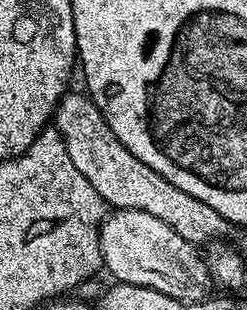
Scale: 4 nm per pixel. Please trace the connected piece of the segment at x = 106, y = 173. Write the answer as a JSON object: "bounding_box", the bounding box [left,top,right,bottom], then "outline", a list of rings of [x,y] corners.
{"bounding_box":[54,91,230,243],"outline":[[[75,91],[65,93],[56,107],[54,128],[66,143],[66,151],[74,167],[78,167],[82,175],[86,175],[90,187],[98,191],[105,206],[113,210],[146,211],[146,215],[154,215],[154,219],[162,219],[166,227],[174,227],[174,231],[182,235],[182,239],[193,243],[201,243],[200,241],[212,243],[217,239],[227,238],[224,236],[230,232],[230,226],[226,218],[218,215],[214,207],[202,203],[202,199],[194,199],[194,195],[186,195],[186,191],[162,179],[158,171],[146,167],[146,163],[142,163],[142,159],[135,157],[116,138],[114,131],[110,131],[102,111],[92,102],[91,97],[83,92],[80,93]]]}

